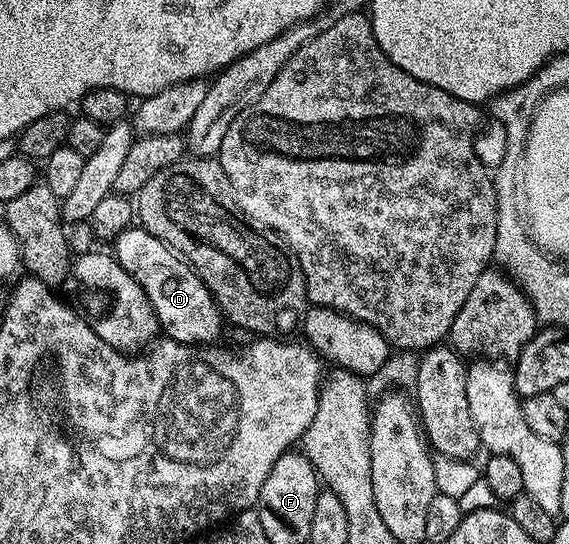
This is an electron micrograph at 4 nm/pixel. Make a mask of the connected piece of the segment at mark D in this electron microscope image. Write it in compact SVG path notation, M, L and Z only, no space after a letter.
M129 228L116 237L114 241L114 257L119 260L120 266L130 274L136 283L146 292L150 304L154 308L156 318L160 322L160 330L173 342L186 342L189 344L216 344L220 333L226 327L225 319L220 309L216 307L216 301L212 299L212 293L206 288L206 284L198 277L196 271L165 242L159 242L150 232L142 228Z

